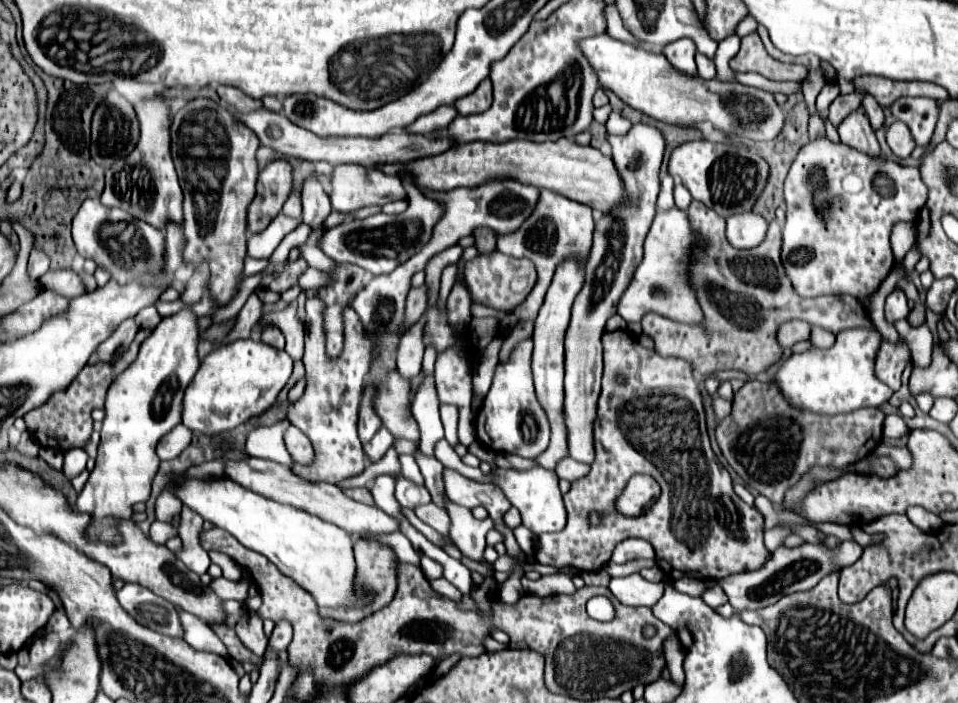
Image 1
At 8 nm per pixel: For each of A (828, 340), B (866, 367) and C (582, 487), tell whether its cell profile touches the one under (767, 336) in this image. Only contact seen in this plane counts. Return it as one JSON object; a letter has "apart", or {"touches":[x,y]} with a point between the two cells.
{"A":{"touches":[824,330]},"B":{"touches":[855,327]},"C":{"touches":[678,357]}}

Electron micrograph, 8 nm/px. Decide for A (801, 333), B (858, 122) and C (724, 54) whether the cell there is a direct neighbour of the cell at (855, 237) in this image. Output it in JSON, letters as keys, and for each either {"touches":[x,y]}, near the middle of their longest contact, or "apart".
{"A":"apart","B":{"touches":[859,151]},"C":"apart"}

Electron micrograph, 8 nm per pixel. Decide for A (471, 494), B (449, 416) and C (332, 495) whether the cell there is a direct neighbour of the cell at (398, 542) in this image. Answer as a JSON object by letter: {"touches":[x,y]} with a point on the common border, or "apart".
{"A":"apart","B":"apart","C":{"touches":[388,534]}}

